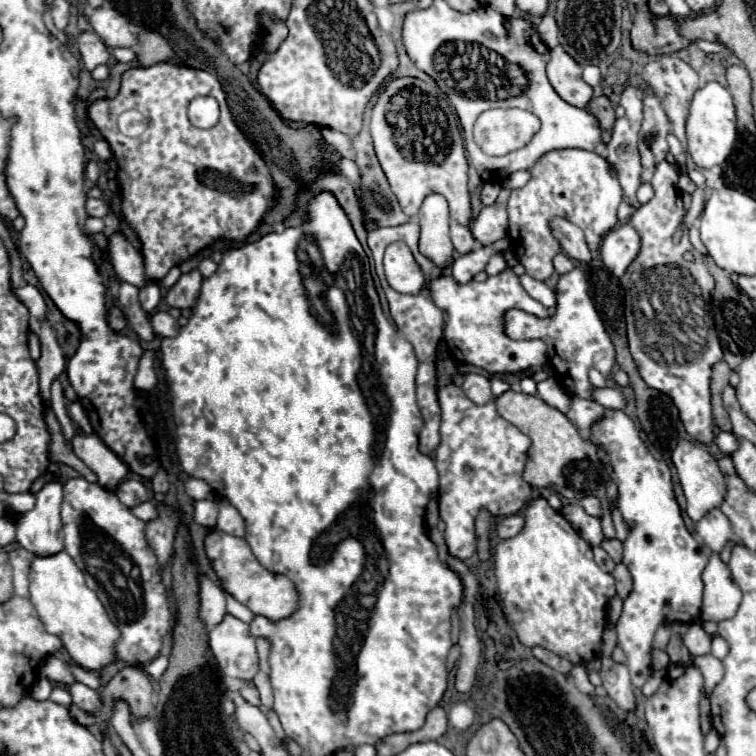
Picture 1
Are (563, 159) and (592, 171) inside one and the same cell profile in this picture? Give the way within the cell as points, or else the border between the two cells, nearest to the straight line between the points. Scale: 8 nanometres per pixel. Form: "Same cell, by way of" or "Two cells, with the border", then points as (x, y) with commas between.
Same cell, by way of (577, 163)

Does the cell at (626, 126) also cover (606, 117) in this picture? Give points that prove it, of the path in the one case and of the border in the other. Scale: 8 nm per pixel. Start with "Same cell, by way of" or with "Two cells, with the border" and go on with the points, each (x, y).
Two cells, with the border (606, 144), (611, 140), (613, 134), (613, 127), (616, 119)

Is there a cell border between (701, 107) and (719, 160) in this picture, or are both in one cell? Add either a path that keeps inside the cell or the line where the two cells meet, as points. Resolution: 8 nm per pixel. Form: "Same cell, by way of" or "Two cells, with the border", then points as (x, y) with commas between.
Same cell, by way of (716, 126)

